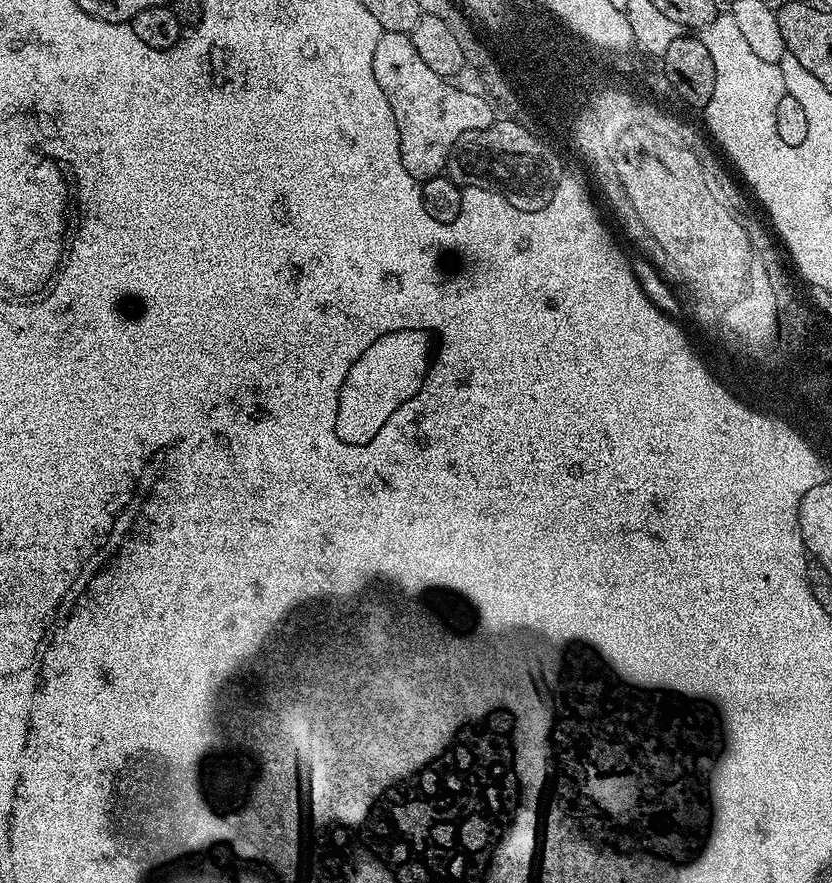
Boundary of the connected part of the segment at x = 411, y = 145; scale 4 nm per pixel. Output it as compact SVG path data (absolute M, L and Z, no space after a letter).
M381 31L377 35L374 50L374 78L376 84L382 86L384 100L390 102L392 123L398 126L402 166L406 166L412 177L421 182L429 180L432 176L441 175L445 171L450 150L454 142L462 138L462 134L470 130L482 130L490 126L494 119L494 109L489 97L484 94L479 96L476 92L467 92L466 89L459 88L459 83L434 74L434 70L430 70L430 66L422 62L418 50L414 50L414 42L409 33Z

